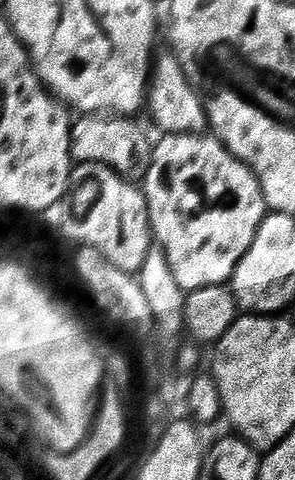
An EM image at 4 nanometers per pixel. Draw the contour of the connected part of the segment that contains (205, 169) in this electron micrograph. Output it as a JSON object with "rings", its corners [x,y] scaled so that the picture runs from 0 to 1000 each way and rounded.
{"rings":[[[553,279],[542,290],[515,306],[488,379],[532,513],[563,523],[624,608],[776,592],[908,446],[888,379],[722,279]]]}

